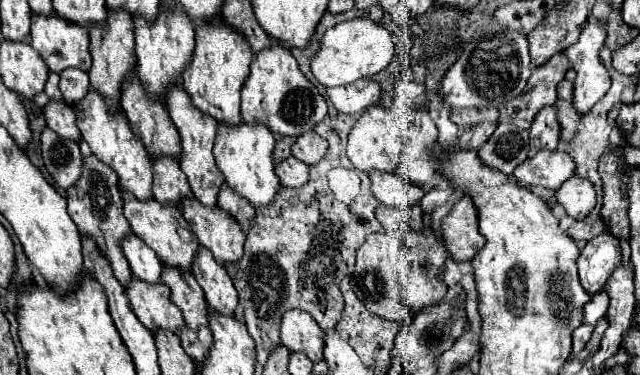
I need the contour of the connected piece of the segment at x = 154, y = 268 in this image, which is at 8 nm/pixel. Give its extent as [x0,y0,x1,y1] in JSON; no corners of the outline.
[122,235,162,285]

